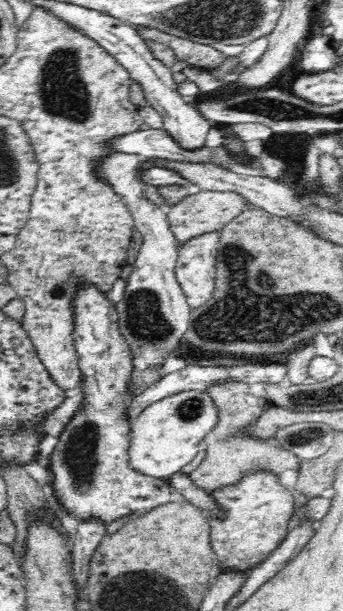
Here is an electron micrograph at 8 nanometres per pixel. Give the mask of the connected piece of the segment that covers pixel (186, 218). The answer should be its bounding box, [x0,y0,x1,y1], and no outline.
[168,190,248,243]

